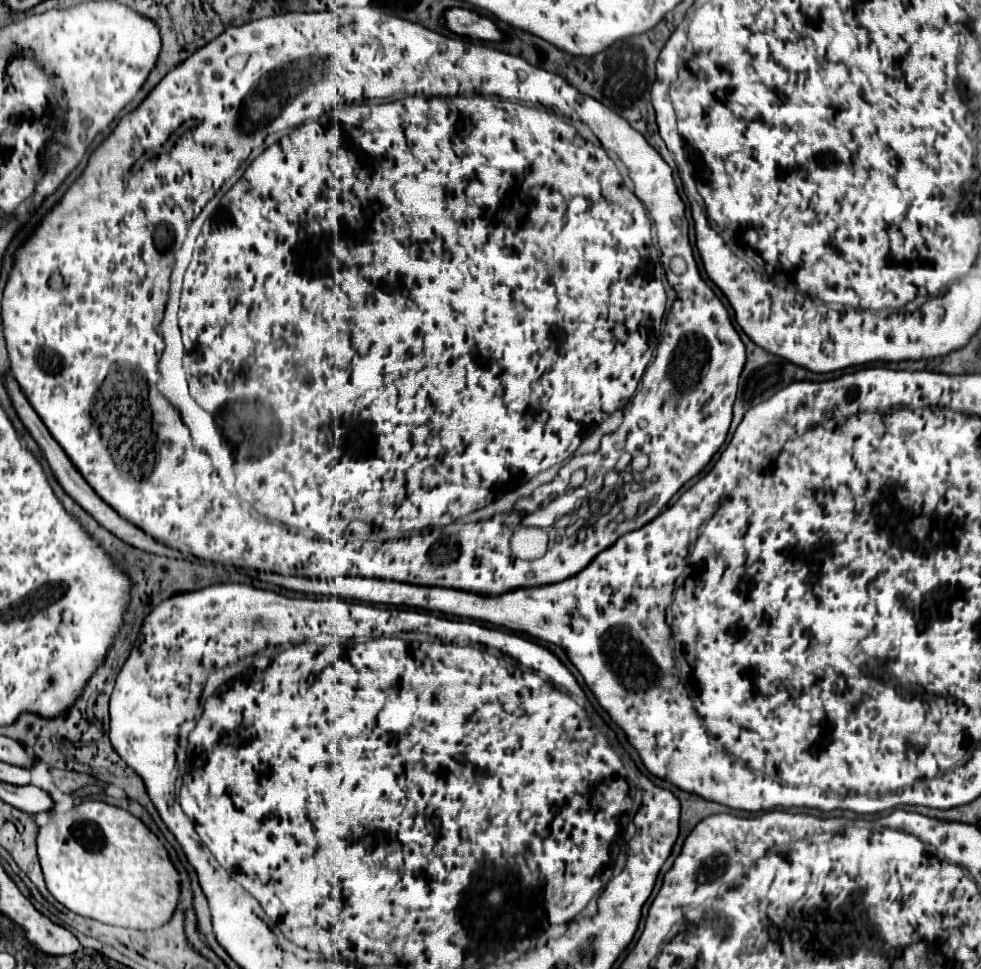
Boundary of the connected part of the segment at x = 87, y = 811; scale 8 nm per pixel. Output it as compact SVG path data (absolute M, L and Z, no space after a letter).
M84 800L78 806L74 806L70 812L58 812L58 818L50 818L48 824L44 824L44 826L38 828L38 834L36 834L36 850L38 850L38 858L40 858L40 866L42 866L42 874L44 874L44 882L46 882L48 892L62 906L66 906L68 910L72 910L72 912L76 912L76 914L80 914L84 918L92 918L92 920L98 920L98 922L104 922L104 924L112 924L112 926L124 926L124 928L136 928L136 930L150 930L150 928L162 926L162 924L166 924L170 920L170 916L172 916L172 912L176 908L176 902L180 898L178 872L174 870L174 866L172 866L170 858L168 858L168 852L160 844L160 840L136 816L132 816L130 812L126 812L122 808L110 806L106 802L100 802L100 800Z

